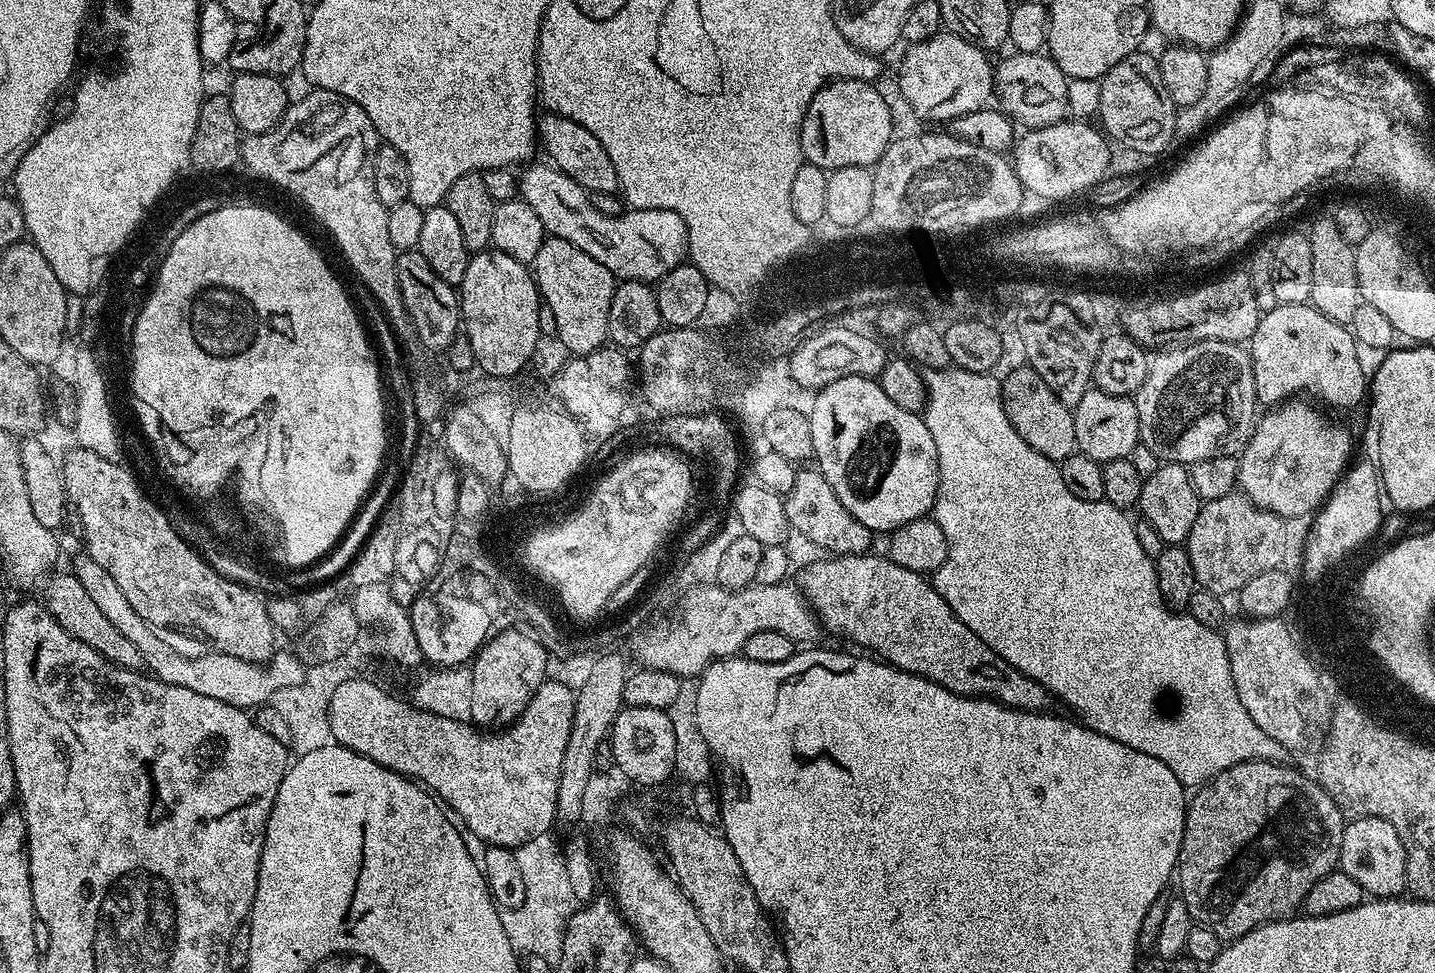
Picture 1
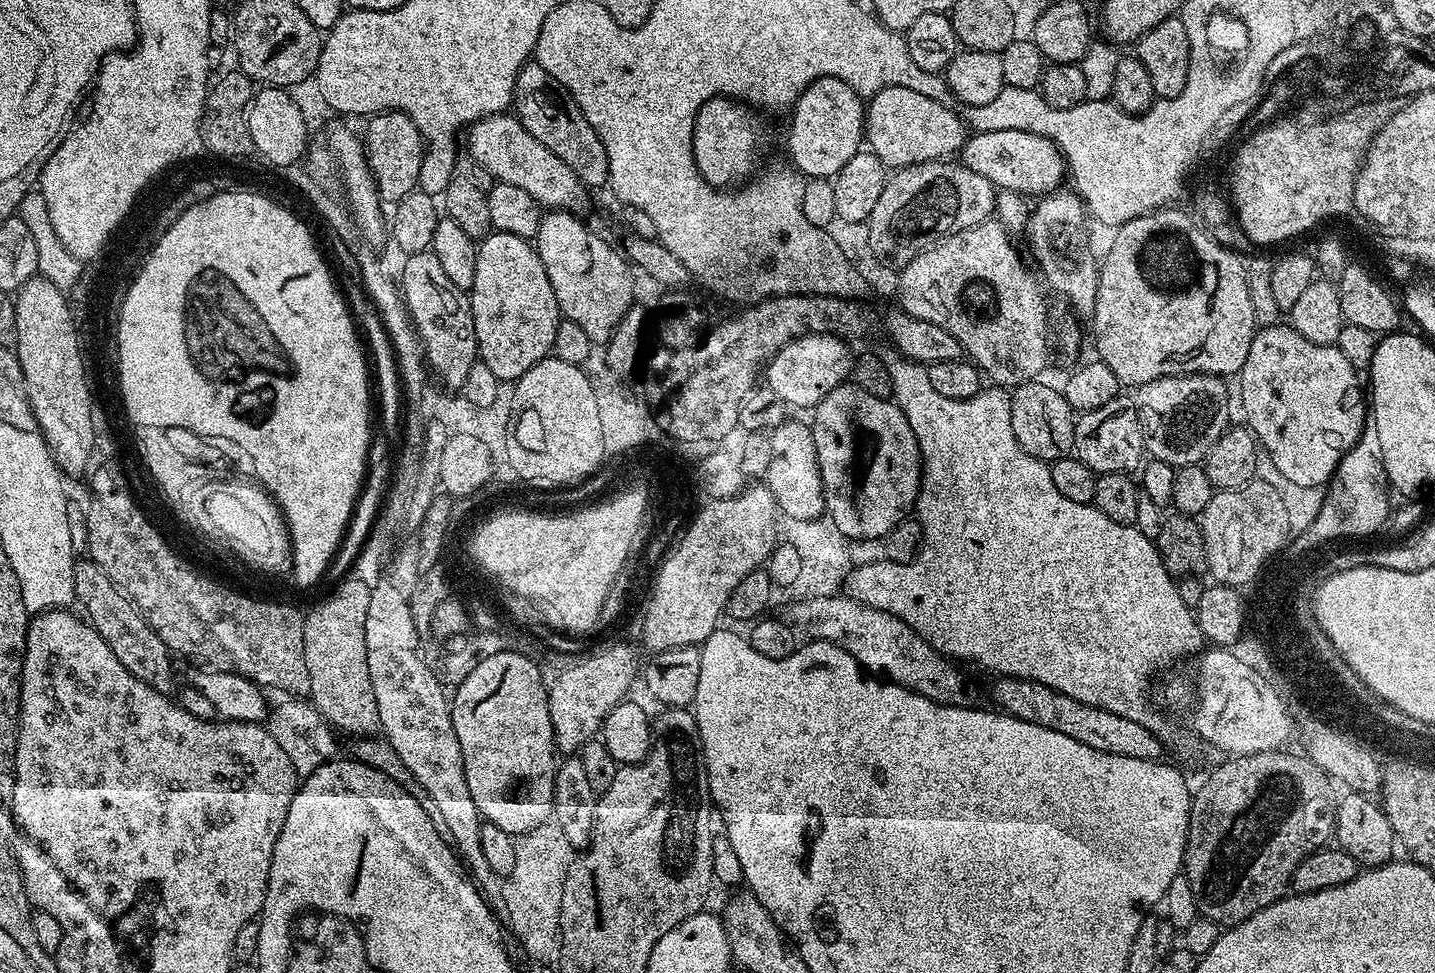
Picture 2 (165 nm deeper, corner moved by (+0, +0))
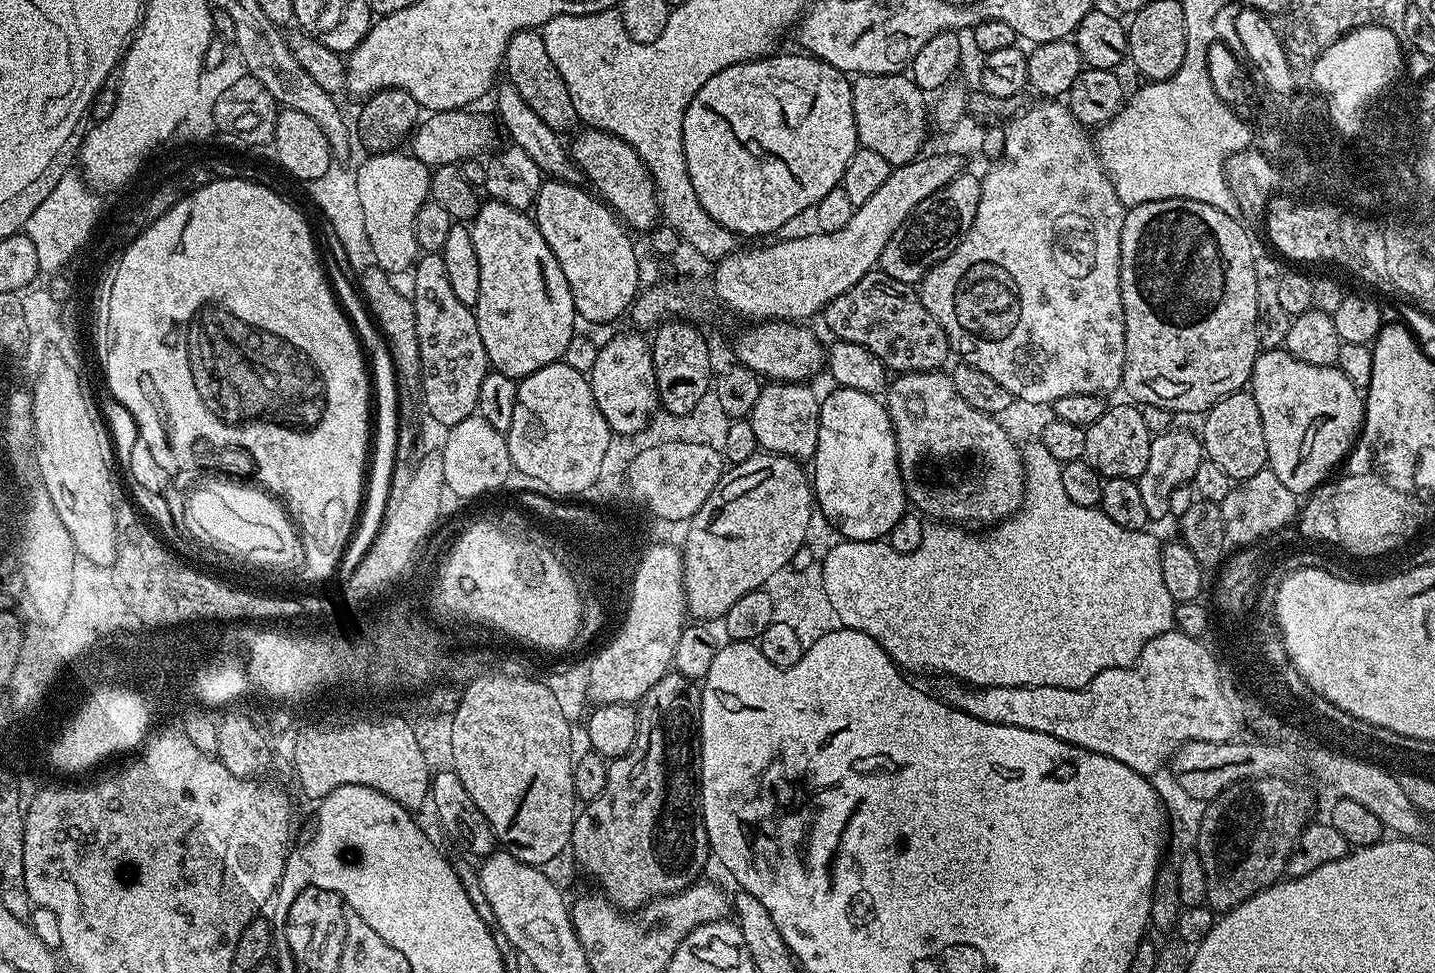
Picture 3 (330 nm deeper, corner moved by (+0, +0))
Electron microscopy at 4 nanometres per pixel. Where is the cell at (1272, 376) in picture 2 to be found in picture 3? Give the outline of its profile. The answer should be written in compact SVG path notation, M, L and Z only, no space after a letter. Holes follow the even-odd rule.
M1283 347L1270 348L1261 351L1257 355L1254 362L1254 370L1252 371L1252 379L1250 381L1250 391L1254 402L1258 402L1258 410L1262 414L1262 434L1266 434L1266 454L1268 455L1267 467L1278 476L1279 481L1287 487L1288 490L1297 494L1311 494L1317 487L1323 484L1333 475L1332 471L1336 467L1338 469L1345 463L1345 459L1349 452L1352 451L1353 444L1356 442L1361 425L1364 422L1364 410L1366 407L1365 397L1362 395L1361 389L1354 386L1354 382L1350 382L1350 378L1346 378L1346 374L1342 374L1342 370L1333 365L1314 366L1310 362L1302 362L1298 358L1294 358Z

